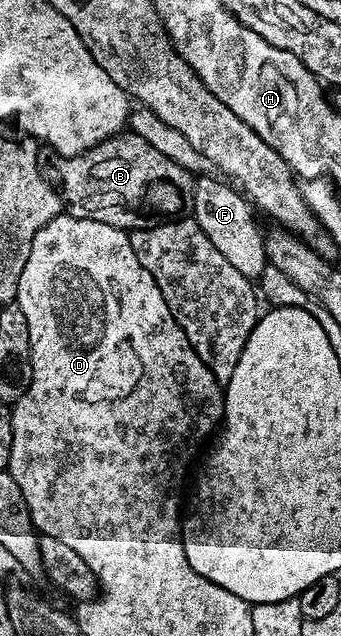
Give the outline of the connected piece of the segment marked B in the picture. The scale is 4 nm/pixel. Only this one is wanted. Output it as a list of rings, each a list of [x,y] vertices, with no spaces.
[[[122,132],[95,144],[75,156],[38,149],[39,164],[45,177],[57,188],[62,203],[72,208],[75,218],[90,218],[132,232],[147,230],[174,216],[185,216],[193,209],[195,178],[175,160],[167,160],[146,140],[132,132]]]

